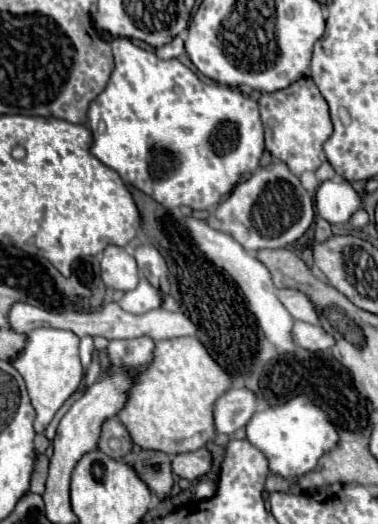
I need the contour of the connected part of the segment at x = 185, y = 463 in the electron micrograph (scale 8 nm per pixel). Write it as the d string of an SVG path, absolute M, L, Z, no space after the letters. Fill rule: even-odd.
M201 447L193 453L177 453L173 457L173 473L181 479L195 481L207 475L213 469L213 455L207 447Z

